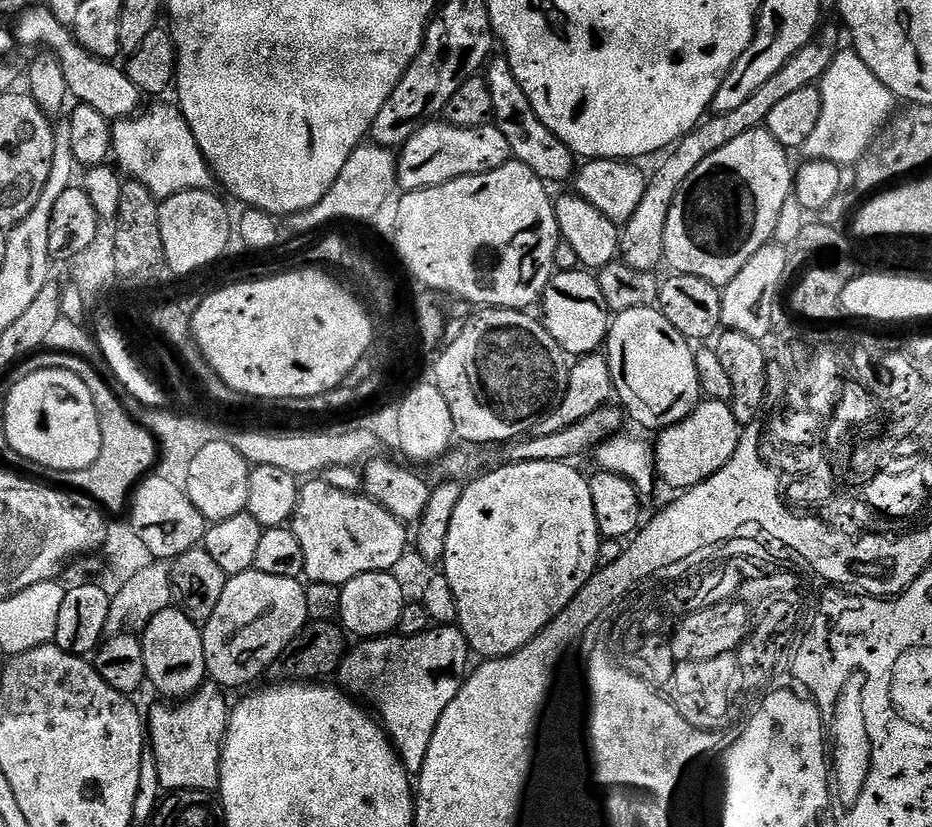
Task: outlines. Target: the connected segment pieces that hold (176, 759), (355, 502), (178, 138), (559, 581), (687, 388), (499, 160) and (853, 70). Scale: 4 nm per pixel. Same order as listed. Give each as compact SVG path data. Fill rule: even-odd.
M205 682L194 694L186 700L179 702L160 702L160 705L153 710L152 713L147 713L146 716L146 736L150 741L150 751L154 754L156 765L158 766L158 778L160 779L161 789L167 790L172 794L181 792L206 792L209 794L215 793L220 787L220 755L224 749L224 739L228 733L228 717L230 715L230 703L226 697L225 689L215 682Z
M321 478L309 479L301 487L290 527L302 545L304 576L313 584L342 586L350 582L350 578L358 578L358 574L392 572L395 564L410 548L410 532L404 521L394 518L390 510L386 510L369 496L343 492L327 485Z
M164 102L153 103L156 104L153 108L145 107L139 114L111 125L111 151L119 171L125 177L140 180L160 202L179 192L209 191L214 184L212 169L208 167L190 126L184 121L184 115L179 107L160 103Z
M524 460L520 464L502 464L493 467L493 472L485 476L477 475L472 485L465 487L454 509L450 520L449 533L446 535L445 554L442 559L442 575L450 582L450 590L454 590L454 602L458 606L456 615L458 627L468 639L469 649L480 658L509 656L522 646L526 646L563 610L573 598L586 586L586 582L596 573L598 567L598 550L602 539L598 530L598 518L594 514L594 498L590 494L589 477L583 476L571 463L562 460L543 460L530 462Z
M659 307L631 308L611 317L606 339L612 391L619 407L636 424L663 430L682 422L702 399L696 352L690 341L670 322Z
M429 122L422 124L399 149L396 182L401 189L417 192L420 188L433 188L463 176L498 170L512 159L510 142L506 142L502 130L498 130L495 123L489 122L481 128L459 128L447 122Z
M855 50L837 51L834 62L820 79L820 117L814 134L806 138L802 149L808 160L825 160L841 166L855 165L864 157L864 151L872 145L877 132L893 115L892 91L862 62Z

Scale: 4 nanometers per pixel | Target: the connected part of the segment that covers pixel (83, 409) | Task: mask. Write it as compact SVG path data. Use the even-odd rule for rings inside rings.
M49 366L24 376L8 392L2 427L17 457L53 468L56 474L86 470L102 450L102 430L86 382L70 370Z

